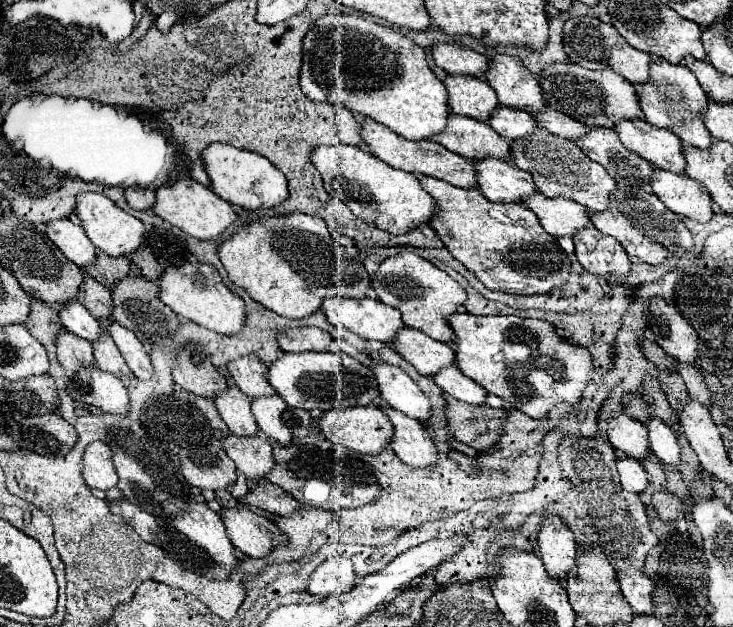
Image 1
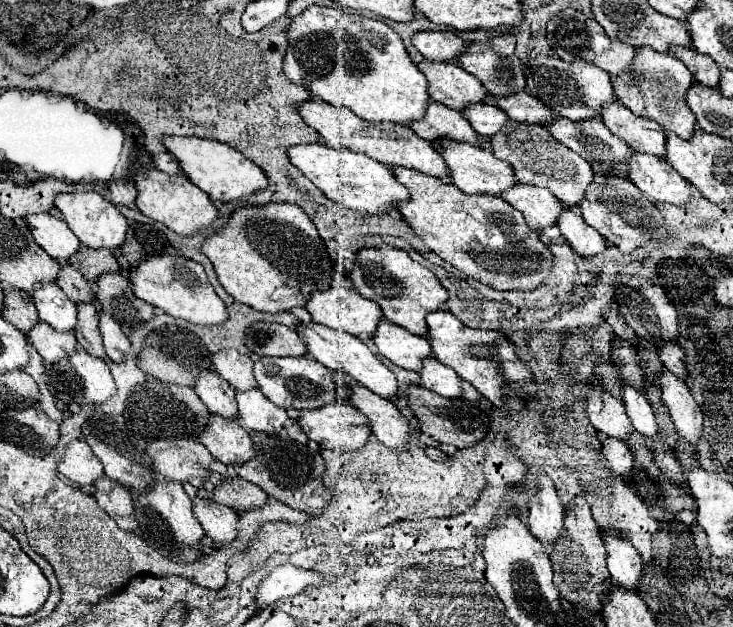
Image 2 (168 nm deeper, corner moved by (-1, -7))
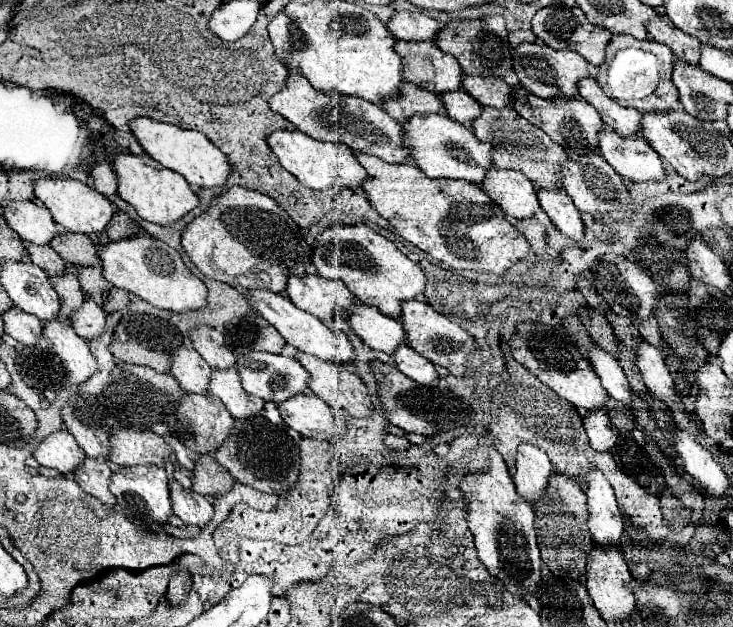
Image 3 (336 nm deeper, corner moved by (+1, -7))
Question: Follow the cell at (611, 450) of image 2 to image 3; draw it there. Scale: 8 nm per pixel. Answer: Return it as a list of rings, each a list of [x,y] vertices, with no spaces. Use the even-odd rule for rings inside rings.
[[[604,411],[588,413],[584,417],[584,427],[586,427],[586,433],[588,433],[592,449],[606,453],[606,449],[614,449],[616,447],[618,433],[616,433],[616,429],[612,429],[610,417]]]

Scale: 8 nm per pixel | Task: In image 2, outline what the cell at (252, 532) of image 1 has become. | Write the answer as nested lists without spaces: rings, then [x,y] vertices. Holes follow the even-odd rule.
[[[196,497],[192,505],[194,505],[192,507],[194,517],[198,519],[198,523],[202,525],[202,529],[212,541],[220,545],[228,545],[236,537],[236,525],[238,525],[236,511],[202,497]]]

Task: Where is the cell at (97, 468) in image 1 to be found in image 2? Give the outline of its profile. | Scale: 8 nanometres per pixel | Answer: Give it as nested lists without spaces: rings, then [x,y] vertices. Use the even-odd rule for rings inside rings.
[[[80,439],[68,443],[64,457],[58,463],[58,471],[78,485],[92,485],[92,481],[104,475],[98,457],[88,449],[88,443]]]

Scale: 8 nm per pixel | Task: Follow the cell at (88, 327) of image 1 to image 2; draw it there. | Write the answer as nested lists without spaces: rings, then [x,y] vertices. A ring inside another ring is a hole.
[[[52,281],[38,283],[32,291],[32,301],[40,321],[52,325],[58,331],[72,331],[76,325],[76,307],[66,293]]]

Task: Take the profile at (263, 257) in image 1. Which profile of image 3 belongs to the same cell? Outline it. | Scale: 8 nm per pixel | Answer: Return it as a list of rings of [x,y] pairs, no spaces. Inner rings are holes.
[[[230,187],[226,193],[212,201],[206,213],[198,215],[190,225],[186,225],[182,233],[182,247],[206,277],[232,287],[238,285],[242,289],[266,289],[274,293],[284,293],[288,279],[292,275],[306,275],[306,267],[312,263],[312,249],[290,215],[282,211],[282,207],[272,197],[258,191],[248,191],[244,187]]]

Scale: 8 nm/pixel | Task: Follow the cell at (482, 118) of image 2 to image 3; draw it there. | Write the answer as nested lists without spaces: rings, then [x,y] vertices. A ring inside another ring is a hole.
[[[462,89],[444,93],[444,95],[440,95],[440,99],[448,111],[448,117],[466,127],[472,127],[474,117],[478,117],[478,113],[482,113],[482,105],[478,105],[478,101],[474,101],[474,97],[470,97]]]

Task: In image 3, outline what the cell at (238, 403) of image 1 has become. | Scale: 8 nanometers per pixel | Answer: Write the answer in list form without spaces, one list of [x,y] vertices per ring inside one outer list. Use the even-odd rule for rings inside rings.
[[[180,347],[178,353],[172,357],[172,375],[188,393],[208,395],[210,373],[210,365],[194,349]]]

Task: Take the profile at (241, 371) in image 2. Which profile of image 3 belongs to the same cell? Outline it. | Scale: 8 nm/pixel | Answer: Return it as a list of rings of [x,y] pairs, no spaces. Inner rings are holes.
[[[200,325],[192,331],[194,349],[206,359],[212,369],[234,369],[236,355],[224,345],[224,335],[212,327]]]

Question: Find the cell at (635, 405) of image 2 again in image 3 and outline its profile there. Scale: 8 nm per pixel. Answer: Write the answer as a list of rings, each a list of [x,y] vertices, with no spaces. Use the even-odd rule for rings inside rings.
[[[598,345],[590,347],[590,359],[592,359],[594,371],[598,373],[602,385],[610,393],[610,397],[624,403],[626,407],[630,407],[634,393],[632,393],[632,387],[620,367],[620,363],[614,357],[610,357],[604,349],[600,349]]]

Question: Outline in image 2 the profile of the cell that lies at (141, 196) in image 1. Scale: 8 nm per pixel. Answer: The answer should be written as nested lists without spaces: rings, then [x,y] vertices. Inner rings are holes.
[[[128,177],[110,183],[108,191],[110,191],[110,201],[116,203],[118,207],[122,207],[122,205],[134,205],[136,189],[134,189],[134,185],[132,185],[132,181]]]

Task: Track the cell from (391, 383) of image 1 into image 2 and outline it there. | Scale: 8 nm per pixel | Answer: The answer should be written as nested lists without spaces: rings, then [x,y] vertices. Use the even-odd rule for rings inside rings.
[[[298,323],[296,325],[296,333],[300,335],[300,339],[306,343],[306,355],[312,357],[314,361],[320,361],[324,367],[334,369],[334,371],[344,371],[350,377],[354,377],[358,383],[362,383],[364,387],[372,389],[374,393],[378,393],[384,399],[392,399],[396,397],[398,391],[398,381],[394,377],[394,373],[378,359],[372,355],[372,351],[354,335],[346,333],[346,331],[336,331],[330,329],[326,325],[320,323]]]

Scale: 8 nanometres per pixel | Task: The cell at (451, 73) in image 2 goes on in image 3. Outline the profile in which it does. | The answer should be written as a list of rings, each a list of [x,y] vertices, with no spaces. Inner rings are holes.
[[[396,41],[394,49],[402,57],[406,81],[436,95],[462,89],[464,71],[460,63],[452,55],[440,51],[434,43]]]

